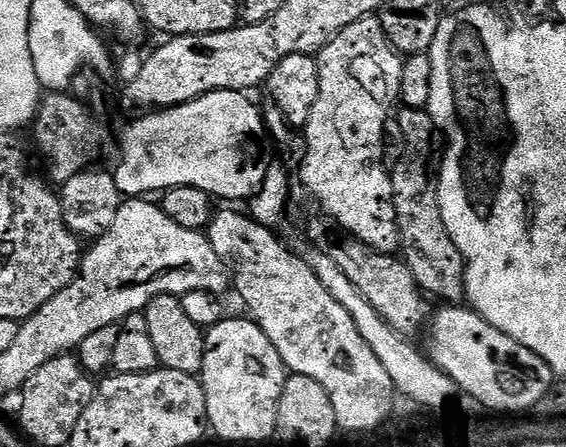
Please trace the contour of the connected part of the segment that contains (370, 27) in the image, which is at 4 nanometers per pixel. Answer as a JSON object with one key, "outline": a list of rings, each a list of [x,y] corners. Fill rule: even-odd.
{"outline":[[[372,16],[362,18],[353,24],[349,24],[349,28],[345,28],[337,36],[333,36],[333,40],[319,51],[317,55],[319,63],[319,91],[317,92],[317,104],[313,104],[313,112],[309,112],[309,120],[306,126],[302,127],[301,134],[307,137],[307,152],[303,156],[303,167],[299,170],[299,178],[303,181],[303,186],[323,205],[322,213],[340,231],[346,232],[350,237],[361,240],[369,248],[378,250],[380,254],[395,254],[400,249],[399,241],[399,225],[397,224],[397,208],[393,204],[393,184],[391,183],[391,170],[389,166],[383,163],[383,153],[386,152],[387,146],[383,141],[387,138],[387,121],[392,121],[393,111],[399,102],[399,93],[401,92],[401,68],[404,59],[399,51],[393,48],[393,44],[389,44],[387,33],[383,25],[379,23],[378,17]]]}

